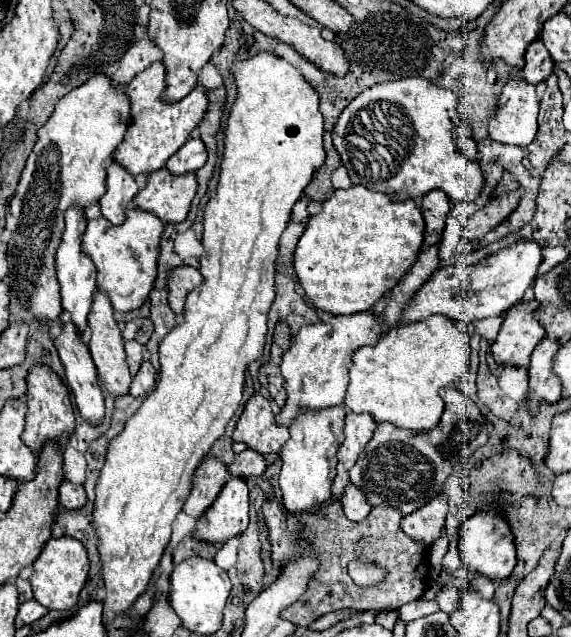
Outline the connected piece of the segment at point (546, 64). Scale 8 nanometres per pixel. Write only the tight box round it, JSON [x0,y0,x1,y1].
[522,40,554,84]

